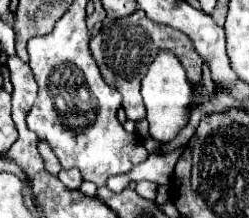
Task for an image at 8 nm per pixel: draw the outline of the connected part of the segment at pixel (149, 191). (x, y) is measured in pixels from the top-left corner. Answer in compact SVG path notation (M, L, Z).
M139 181L137 187L135 187L135 191L137 191L141 197L145 197L145 199L155 199L155 195L157 195L157 185L151 183L151 181Z

